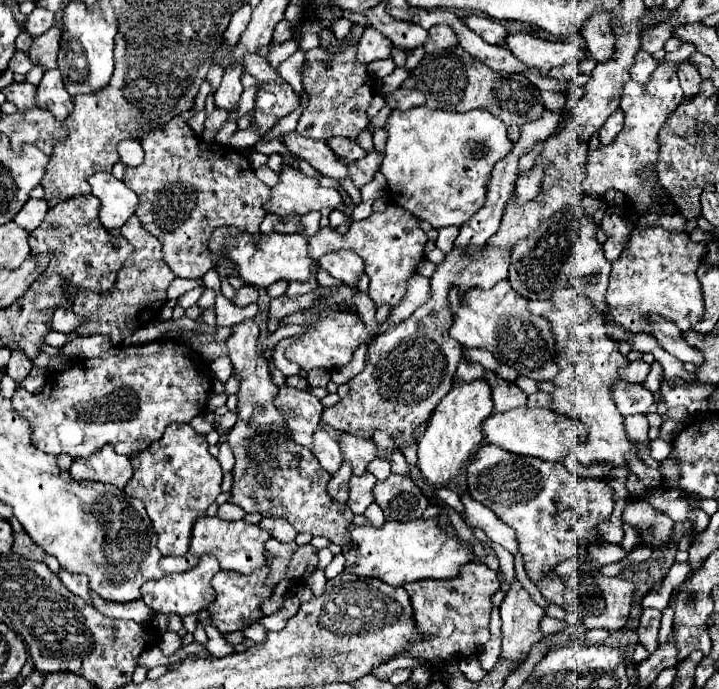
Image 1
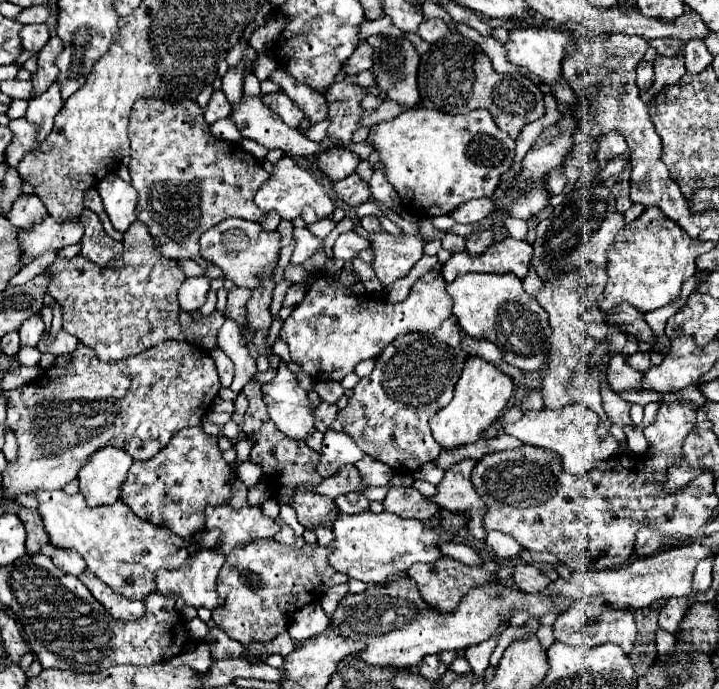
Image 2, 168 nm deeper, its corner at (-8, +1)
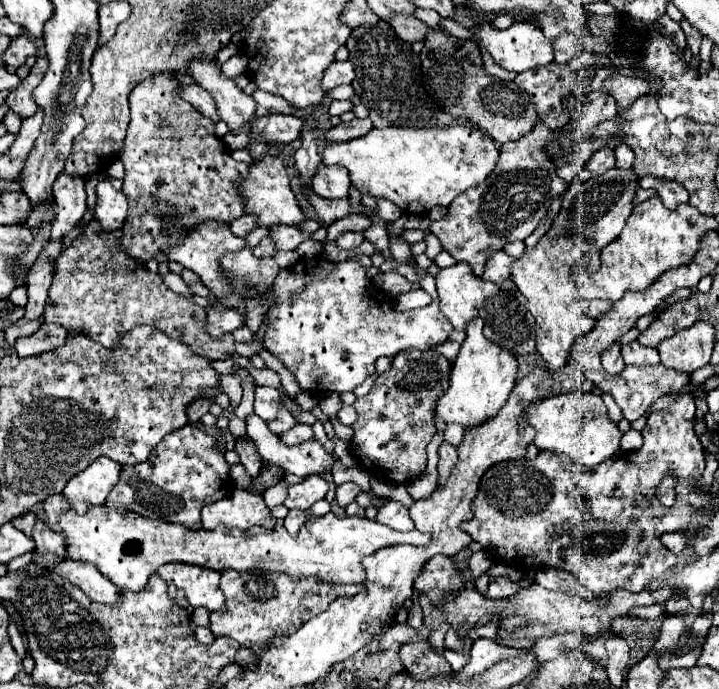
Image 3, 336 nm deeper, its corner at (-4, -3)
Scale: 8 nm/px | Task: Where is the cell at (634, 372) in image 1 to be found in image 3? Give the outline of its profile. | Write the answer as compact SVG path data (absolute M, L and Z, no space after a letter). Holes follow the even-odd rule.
M637 341L621 347L623 359L627 365L653 365L659 363L659 351L651 347L643 347Z

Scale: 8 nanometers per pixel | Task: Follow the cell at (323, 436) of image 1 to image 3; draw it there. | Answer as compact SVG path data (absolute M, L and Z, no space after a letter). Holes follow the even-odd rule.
M295 425L293 429L289 429L287 433L281 435L281 441L285 445L301 445L311 439L313 439L313 429L309 425Z

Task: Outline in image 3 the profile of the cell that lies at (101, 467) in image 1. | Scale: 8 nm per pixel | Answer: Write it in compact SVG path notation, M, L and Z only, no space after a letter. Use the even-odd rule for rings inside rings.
M95 459L81 475L75 475L65 485L65 499L77 513L85 513L93 505L103 505L109 491L119 479L119 463L113 459Z

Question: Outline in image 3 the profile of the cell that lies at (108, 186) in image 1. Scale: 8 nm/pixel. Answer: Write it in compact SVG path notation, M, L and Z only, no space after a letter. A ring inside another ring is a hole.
M105 179L97 185L97 205L93 209L95 219L101 223L103 231L121 229L127 217L127 197L123 191L113 189L113 185Z

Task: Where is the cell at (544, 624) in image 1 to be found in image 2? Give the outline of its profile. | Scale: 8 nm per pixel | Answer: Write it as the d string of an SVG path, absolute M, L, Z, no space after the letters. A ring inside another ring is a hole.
M541 625L539 627L539 631L537 631L537 637L539 637L539 641L541 641L541 647L543 649L549 649L551 645L553 645L553 627L551 625Z

